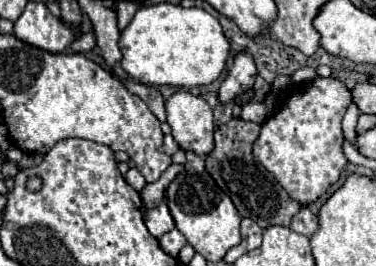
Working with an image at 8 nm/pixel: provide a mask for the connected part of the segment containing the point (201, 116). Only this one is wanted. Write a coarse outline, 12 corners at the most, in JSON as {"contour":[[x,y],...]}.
{"contour":[[177,91],[165,103],[171,135],[183,151],[213,149],[213,111]]}

